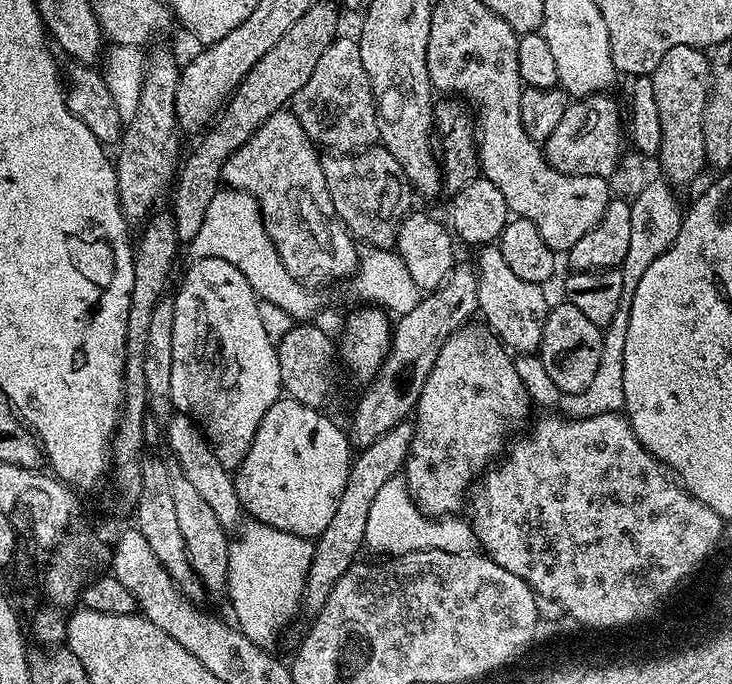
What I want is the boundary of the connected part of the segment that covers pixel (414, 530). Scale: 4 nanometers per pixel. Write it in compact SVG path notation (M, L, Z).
M403 475L390 478L382 490L378 490L378 498L374 498L374 506L370 506L370 518L366 518L366 530L375 532L392 532L392 544L397 553L421 552L422 550L442 550L446 554L472 554L478 545L474 530L460 518L429 518L412 500L412 495Z

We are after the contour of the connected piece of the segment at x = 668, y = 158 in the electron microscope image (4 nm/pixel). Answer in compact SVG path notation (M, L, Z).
M674 46L662 57L662 62L652 72L655 101L661 119L661 146L658 153L663 179L673 189L688 188L703 172L704 111L708 93L712 91L712 65L709 57L699 48Z

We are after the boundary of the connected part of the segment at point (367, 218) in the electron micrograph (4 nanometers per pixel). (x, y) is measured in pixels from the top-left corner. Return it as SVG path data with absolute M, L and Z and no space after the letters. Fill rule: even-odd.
M373 146L357 150L351 154L333 151L322 159L322 170L326 174L326 186L330 186L330 198L334 198L334 210L341 222L357 241L374 248L396 247L396 230L402 219L400 212L401 170L394 154L390 154L383 146Z

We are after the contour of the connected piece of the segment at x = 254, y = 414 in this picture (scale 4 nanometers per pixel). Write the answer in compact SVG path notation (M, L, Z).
M202 258L192 260L189 263L188 273L184 276L184 281L180 284L180 289L174 295L174 366L170 366L170 394L172 395L172 407L177 413L191 418L199 428L204 431L204 436L211 444L218 462L230 474L235 473L240 467L240 463L246 458L250 446L254 442L254 434L262 422L262 417L266 415L266 410L274 406L274 402L281 399L282 389L280 387L280 375L278 374L278 354L276 344L271 342L269 335L261 323L261 316L258 314L259 299L256 291L242 278L242 270L230 262L222 262L222 258Z

